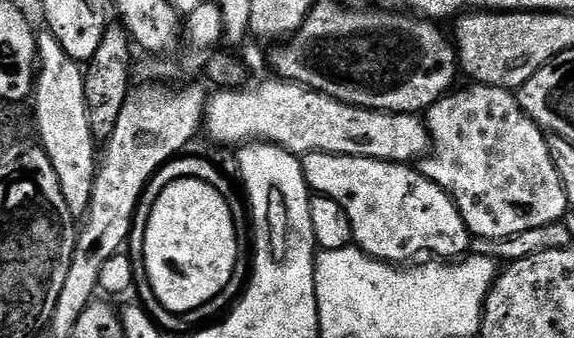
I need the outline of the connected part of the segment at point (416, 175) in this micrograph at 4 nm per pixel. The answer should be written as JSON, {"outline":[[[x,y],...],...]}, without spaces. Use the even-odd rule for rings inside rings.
{"outline":[[[306,152],[300,157],[300,162],[310,189],[316,195],[331,198],[331,202],[339,202],[339,206],[343,206],[343,214],[347,214],[351,222],[353,244],[371,258],[401,266],[417,258],[412,256],[420,252],[434,252],[437,258],[461,258],[470,251],[471,233],[455,202],[416,167],[362,156],[336,156],[326,152]]]}

